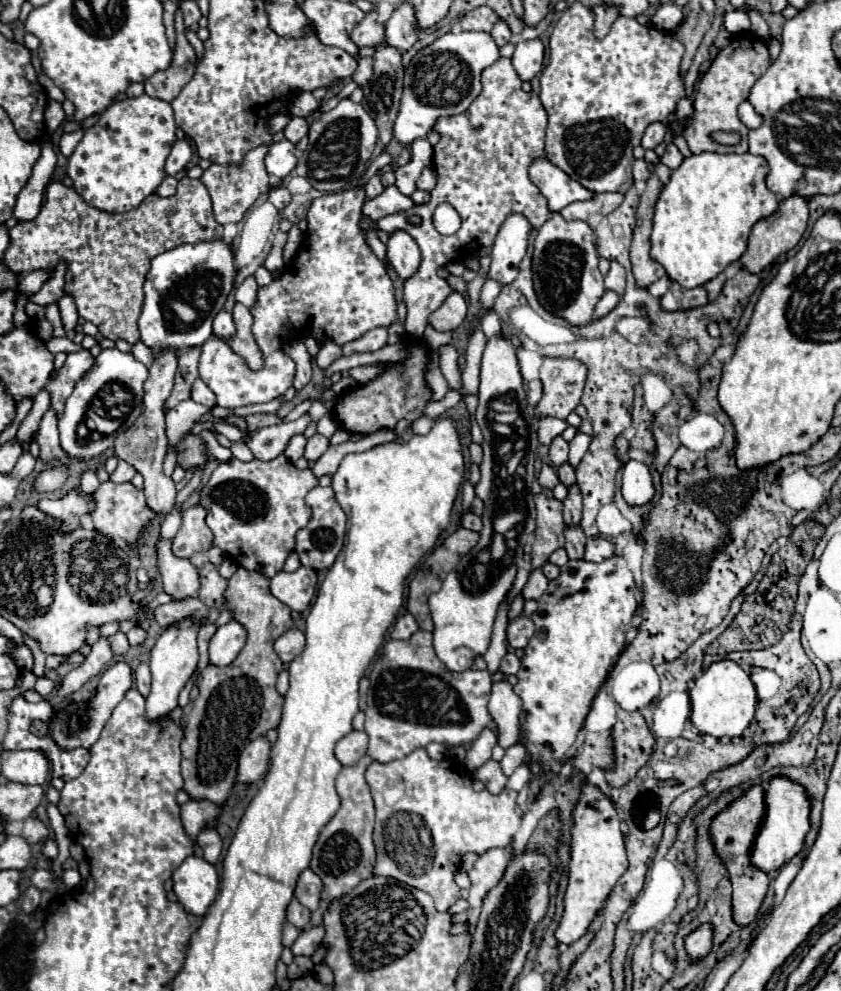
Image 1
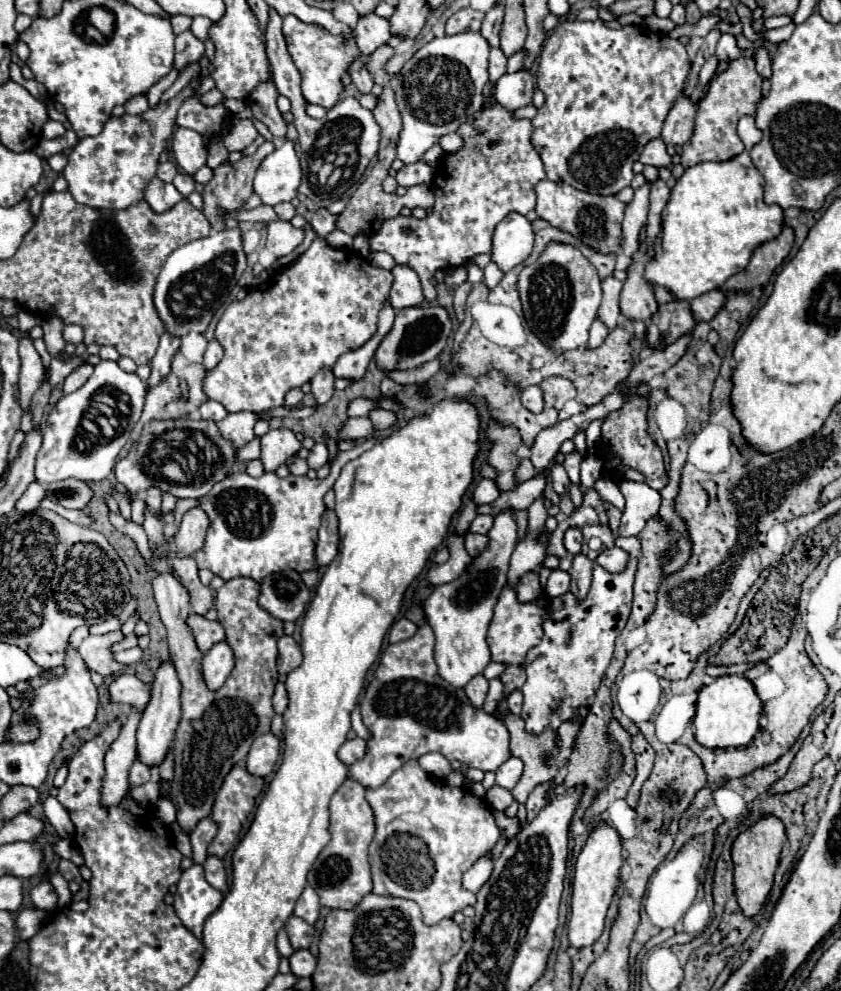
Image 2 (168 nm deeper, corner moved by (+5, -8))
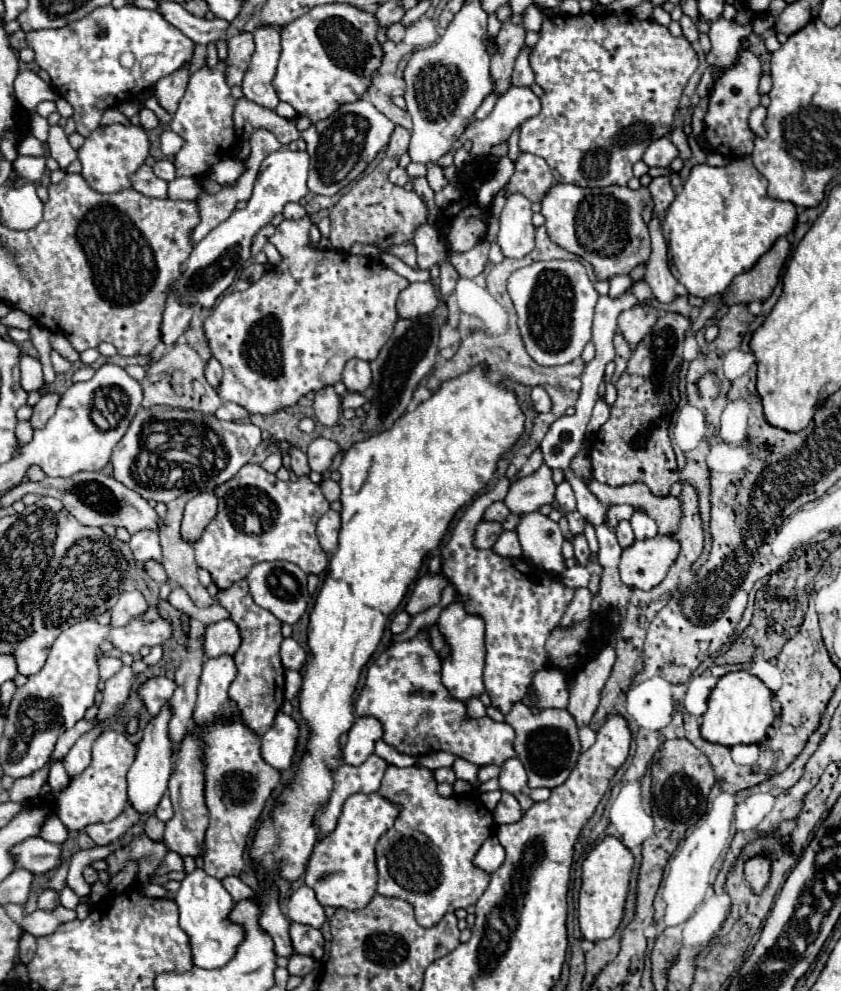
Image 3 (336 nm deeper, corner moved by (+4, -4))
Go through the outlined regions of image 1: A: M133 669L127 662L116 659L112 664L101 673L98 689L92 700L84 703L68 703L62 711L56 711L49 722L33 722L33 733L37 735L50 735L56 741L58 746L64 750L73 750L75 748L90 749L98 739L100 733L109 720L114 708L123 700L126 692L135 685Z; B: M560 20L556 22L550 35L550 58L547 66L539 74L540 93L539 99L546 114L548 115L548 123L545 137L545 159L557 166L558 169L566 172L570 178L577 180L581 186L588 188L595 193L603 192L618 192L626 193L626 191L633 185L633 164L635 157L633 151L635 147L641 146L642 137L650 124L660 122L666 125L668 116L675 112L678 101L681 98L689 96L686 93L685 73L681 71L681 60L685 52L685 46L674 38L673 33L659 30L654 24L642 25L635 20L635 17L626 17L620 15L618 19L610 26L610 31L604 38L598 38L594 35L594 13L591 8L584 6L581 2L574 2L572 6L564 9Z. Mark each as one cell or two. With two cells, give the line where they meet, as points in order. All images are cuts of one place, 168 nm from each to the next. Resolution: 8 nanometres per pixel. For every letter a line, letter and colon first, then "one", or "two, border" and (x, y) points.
A: one
B: one

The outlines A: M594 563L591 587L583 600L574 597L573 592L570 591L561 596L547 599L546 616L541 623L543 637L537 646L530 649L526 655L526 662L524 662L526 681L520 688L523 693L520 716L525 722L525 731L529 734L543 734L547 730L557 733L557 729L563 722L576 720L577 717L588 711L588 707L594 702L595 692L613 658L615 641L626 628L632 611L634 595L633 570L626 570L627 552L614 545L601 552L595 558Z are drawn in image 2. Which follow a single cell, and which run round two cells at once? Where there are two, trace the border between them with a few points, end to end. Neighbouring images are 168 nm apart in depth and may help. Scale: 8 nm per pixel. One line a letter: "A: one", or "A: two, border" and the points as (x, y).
A: two, border (595, 564), (612, 573), (625, 570)

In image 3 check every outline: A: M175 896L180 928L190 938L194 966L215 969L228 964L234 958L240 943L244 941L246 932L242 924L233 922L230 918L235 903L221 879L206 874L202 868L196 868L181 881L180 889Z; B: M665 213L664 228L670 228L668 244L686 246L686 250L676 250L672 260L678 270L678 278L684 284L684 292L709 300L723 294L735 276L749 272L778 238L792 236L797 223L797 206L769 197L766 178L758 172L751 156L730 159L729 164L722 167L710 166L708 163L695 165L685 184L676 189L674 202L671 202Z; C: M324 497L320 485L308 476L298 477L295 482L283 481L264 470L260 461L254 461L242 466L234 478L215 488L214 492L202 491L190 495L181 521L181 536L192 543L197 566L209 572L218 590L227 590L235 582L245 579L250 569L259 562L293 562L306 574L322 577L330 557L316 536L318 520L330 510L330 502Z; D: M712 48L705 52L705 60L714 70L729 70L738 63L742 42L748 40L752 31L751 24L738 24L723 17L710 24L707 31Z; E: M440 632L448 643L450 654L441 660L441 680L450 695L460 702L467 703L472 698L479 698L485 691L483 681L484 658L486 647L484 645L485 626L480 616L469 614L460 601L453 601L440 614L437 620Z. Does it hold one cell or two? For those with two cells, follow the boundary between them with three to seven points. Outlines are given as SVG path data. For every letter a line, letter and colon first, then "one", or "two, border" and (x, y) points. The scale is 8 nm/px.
A: one
B: one
C: two, border (214, 492), (218, 500), (216, 513), (201, 534), (191, 542)
D: one
E: one

